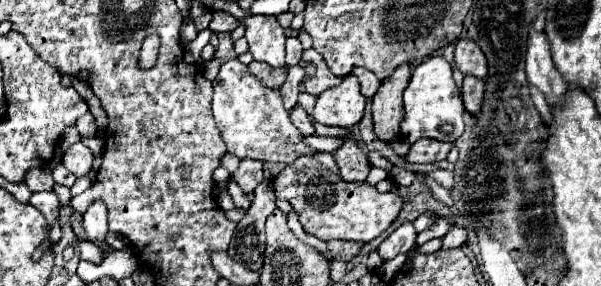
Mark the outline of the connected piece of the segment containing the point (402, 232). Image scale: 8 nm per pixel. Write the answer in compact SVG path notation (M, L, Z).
M405 222L401 224L397 230L393 230L379 246L379 256L383 260L389 260L389 258L395 258L397 254L401 252L409 252L411 248L415 248L415 238L417 238L417 232L413 228L411 222Z

